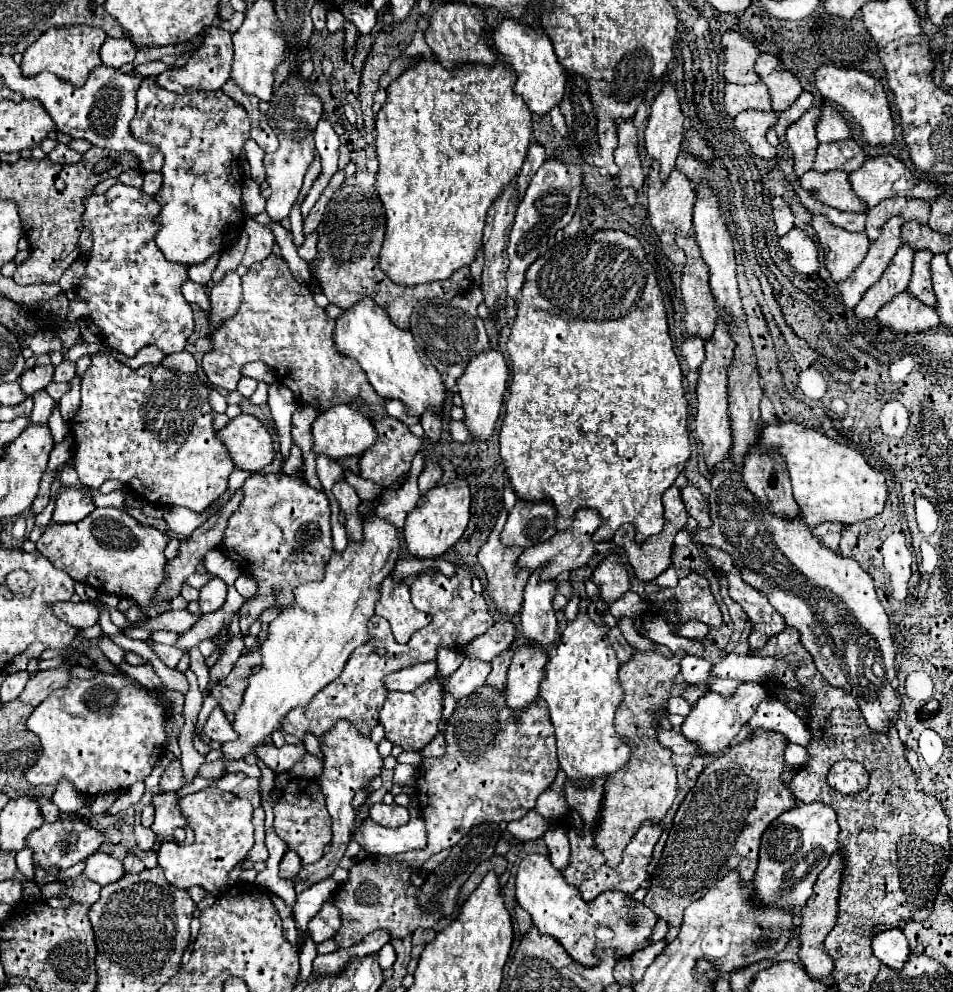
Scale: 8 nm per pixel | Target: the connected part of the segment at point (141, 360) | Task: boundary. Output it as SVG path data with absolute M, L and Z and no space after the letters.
M102 345L100 353L106 353L106 355L112 355L114 359L118 359L120 363L128 365L128 367L142 367L142 365L157 365L162 361L164 353L158 349L158 347L144 347L140 349L134 357L126 357L124 353L120 353L118 349L112 349L108 345Z

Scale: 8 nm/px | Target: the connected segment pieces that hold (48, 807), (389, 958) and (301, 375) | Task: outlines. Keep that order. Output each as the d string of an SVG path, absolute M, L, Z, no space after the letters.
M42 799L40 801L40 811L44 815L44 821L56 821L56 817L60 815L58 807L52 801L48 801L48 799Z
M388 943L388 947L382 947L380 953L376 955L378 963L382 969L390 969L394 965L394 959L396 959L396 953L394 953L394 947Z
M274 253L248 267L248 273L242 277L242 289L244 297L238 313L210 333L212 349L202 357L202 369L208 381L214 387L232 391L241 379L240 369L246 363L255 359L264 361L278 373L278 383L286 385L296 395L298 405L308 405L322 413L334 405L346 403L356 411L360 409L360 413L372 421L378 431L378 439L358 461L360 477L382 483L386 481L386 487L404 479L410 471L414 453L422 447L422 439L412 435L406 423L386 413L384 403L388 399L374 393L356 361L344 359L336 353L332 341L334 319L328 319L324 309L312 301L312 291L306 285L296 283L286 261Z

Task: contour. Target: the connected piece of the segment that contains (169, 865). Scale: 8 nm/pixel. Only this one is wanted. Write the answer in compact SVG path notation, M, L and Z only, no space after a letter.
M212 785L202 791L180 797L180 811L184 811L184 817L192 825L194 843L162 843L158 851L158 863L164 869L166 879L176 889L190 889L192 885L200 885L206 891L218 895L218 889L232 885L228 873L236 863L246 857L246 853L254 845L252 803Z

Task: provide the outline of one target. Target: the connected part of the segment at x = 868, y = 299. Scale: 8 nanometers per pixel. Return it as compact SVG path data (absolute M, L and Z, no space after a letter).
M902 245L896 251L894 259L890 261L890 265L884 271L884 275L880 277L880 281L874 283L866 291L866 295L860 299L860 303L856 305L854 315L858 319L874 319L876 311L880 311L880 307L884 307L884 303L892 301L896 297L896 293L906 291L910 273L912 273L912 257L914 257L912 247Z

